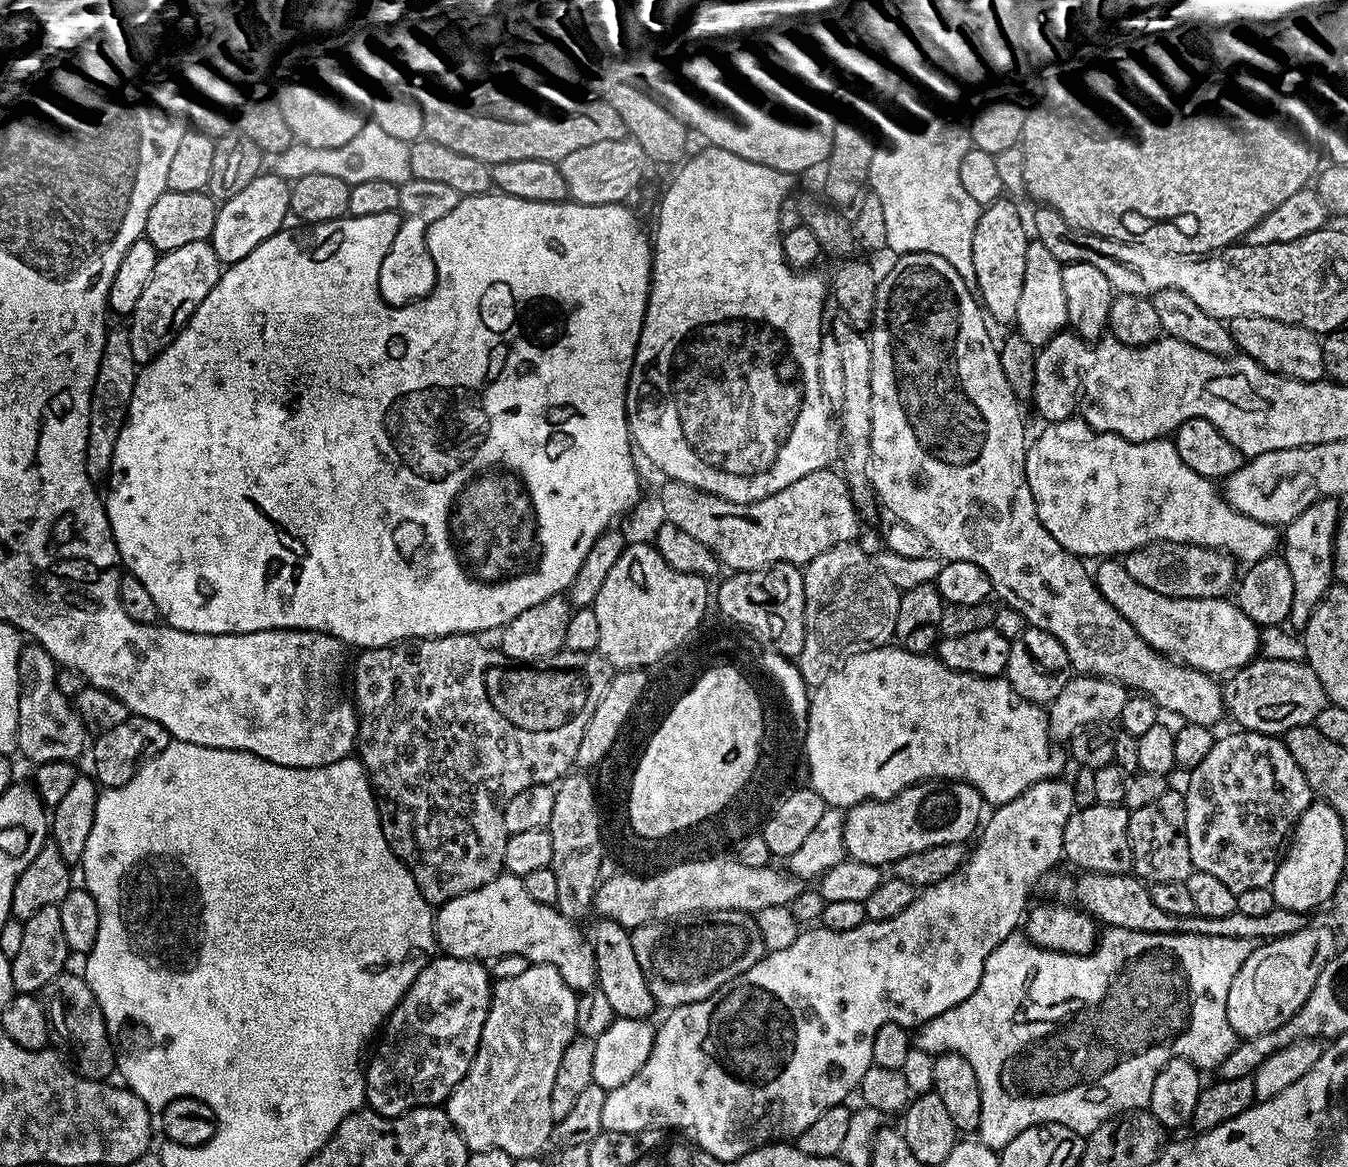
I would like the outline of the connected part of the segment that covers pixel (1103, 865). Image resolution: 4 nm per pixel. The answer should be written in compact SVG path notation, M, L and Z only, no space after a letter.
M1089 803L1089 808L1076 810L1066 822L1063 859L1084 872L1098 874L1128 874L1132 872L1132 855L1128 837L1128 809L1118 804Z

